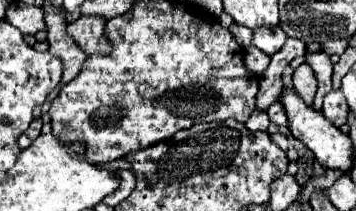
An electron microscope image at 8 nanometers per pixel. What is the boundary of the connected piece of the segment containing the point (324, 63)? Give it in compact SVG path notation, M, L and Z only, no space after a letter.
M318 52L318 54L306 54L306 62L312 66L318 78L318 92L316 92L312 108L320 110L322 98L332 90L332 60L326 52Z

